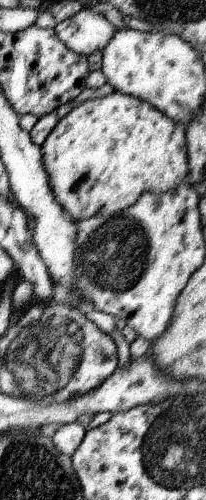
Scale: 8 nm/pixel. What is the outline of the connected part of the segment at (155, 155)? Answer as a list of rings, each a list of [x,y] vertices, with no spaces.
[[[114,91],[105,98],[95,98],[94,100],[87,100],[82,105],[74,108],[63,116],[58,122],[52,134],[46,139],[46,142],[41,146],[44,164],[48,176],[50,177],[50,186],[53,190],[55,199],[59,205],[64,209],[64,213],[73,221],[85,221],[95,217],[96,215],[103,215],[109,217],[121,213],[130,207],[133,207],[144,193],[164,194],[176,190],[182,183],[186,183],[190,174],[189,152],[187,130],[179,121],[173,121],[171,117],[165,113],[160,112],[155,106],[148,104],[147,101],[139,98]]]

